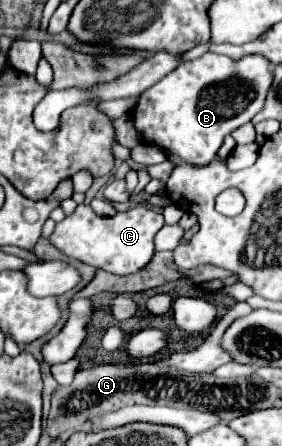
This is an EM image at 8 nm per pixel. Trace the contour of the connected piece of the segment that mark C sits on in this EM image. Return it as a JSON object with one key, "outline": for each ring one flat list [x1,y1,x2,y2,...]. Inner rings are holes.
{"outline":[[77,205,73,215,57,223,49,239,69,259,95,265,97,269,115,275,133,275,141,271,155,255,153,239,163,225,165,225,163,215,153,209,147,209,145,205,135,205,133,209,117,213,115,217,101,217,89,205]]}

